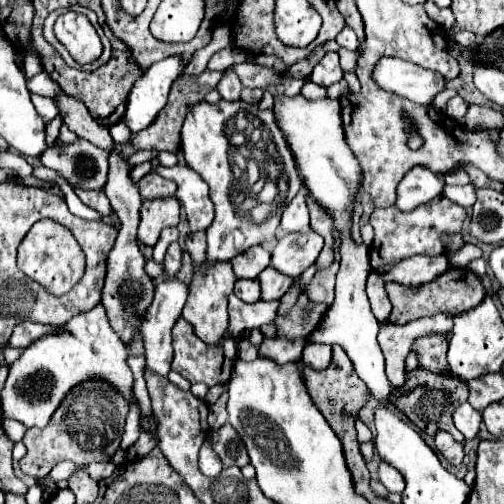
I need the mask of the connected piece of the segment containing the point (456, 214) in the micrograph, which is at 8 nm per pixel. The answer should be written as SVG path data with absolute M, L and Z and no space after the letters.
M439 195L411 213L401 213L395 207L375 209L371 215L371 225L375 229L375 239L369 247L371 267L377 269L385 263L399 261L411 255L441 255L445 253L441 233L457 233L465 221L465 209L461 205L451 203L445 195Z

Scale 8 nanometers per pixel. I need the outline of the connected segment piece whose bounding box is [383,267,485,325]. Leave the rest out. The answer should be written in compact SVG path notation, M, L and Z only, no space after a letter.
M465 267L445 271L443 275L439 275L439 279L433 279L433 283L423 285L419 291L407 291L407 289L403 289L403 285L395 282L386 283L385 289L392 302L393 311L383 325L405 325L413 319L432 317L439 313L454 317L479 305L485 297L485 291L483 291L483 285L479 283L479 277L473 275L471 271L467 271Z

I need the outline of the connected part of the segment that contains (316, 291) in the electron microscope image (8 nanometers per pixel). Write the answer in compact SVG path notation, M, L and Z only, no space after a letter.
M333 263L329 269L323 269L323 271L317 271L313 281L311 281L311 287L307 287L307 295L311 301L321 301L325 305L331 305L333 303L333 289L335 289L335 275L339 271L339 265Z

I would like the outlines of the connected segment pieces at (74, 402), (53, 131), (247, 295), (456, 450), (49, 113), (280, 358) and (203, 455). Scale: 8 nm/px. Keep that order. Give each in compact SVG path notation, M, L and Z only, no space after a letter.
M87 379L75 385L59 403L45 429L27 429L23 443L27 455L21 459L21 471L35 479L49 475L55 463L71 459L75 463L109 461L121 445L129 405L125 397L103 379Z
M57 115L57 117L47 125L47 145L49 145L49 147L51 147L51 145L53 145L53 141L57 139L61 125L63 125L63 119L61 119L59 115Z
M237 279L235 281L235 295L245 303L255 303L261 299L259 281L257 279Z
M437 431L435 447L447 459L449 465L461 465L461 461L463 461L463 445L457 443L447 431Z
M31 95L31 101L33 101L37 113L43 117L43 121L49 123L53 119L53 99L41 97L41 95Z
M265 339L259 347L259 357L271 359L279 365L299 361L305 343L289 343L287 339Z
M205 437L203 445L199 449L199 469L207 477L217 477L221 473L221 469L223 469L219 455L211 449L211 439L209 437Z

